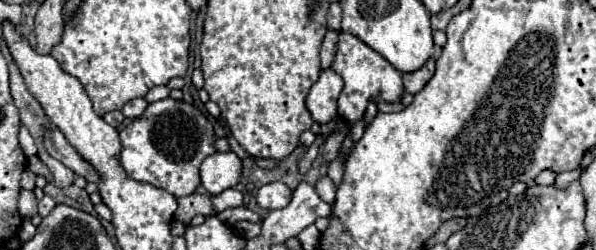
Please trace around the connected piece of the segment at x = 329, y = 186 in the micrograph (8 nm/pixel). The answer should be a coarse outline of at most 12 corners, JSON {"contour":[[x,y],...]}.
{"contour":[[329,176],[315,184],[319,198],[331,204],[335,200],[335,184]]}

